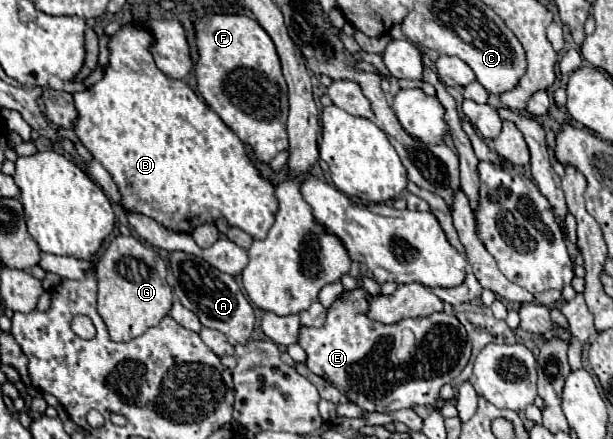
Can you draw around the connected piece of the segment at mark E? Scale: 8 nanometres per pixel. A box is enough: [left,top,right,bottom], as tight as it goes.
[299,286,471,414]

